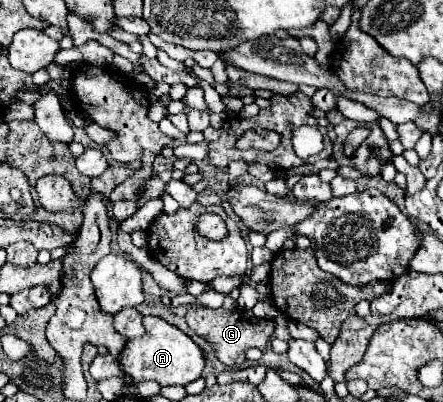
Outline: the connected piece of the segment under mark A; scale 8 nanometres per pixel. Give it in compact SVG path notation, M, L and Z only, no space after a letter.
M144 316L144 324L146 324L146 336L138 340L128 340L124 352L120 352L118 356L122 372L130 376L132 382L154 380L160 386L172 386L172 384L186 386L196 378L200 378L200 372L206 362L204 354L182 330L156 316Z

